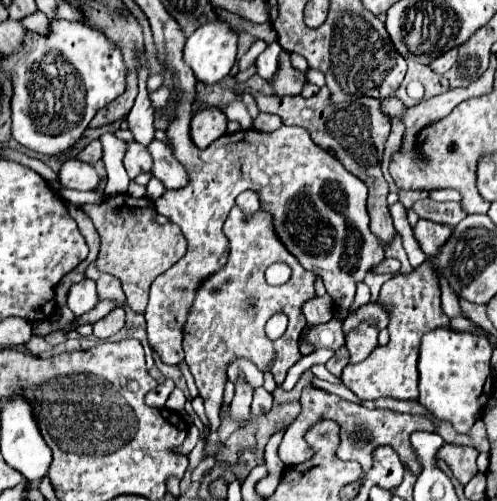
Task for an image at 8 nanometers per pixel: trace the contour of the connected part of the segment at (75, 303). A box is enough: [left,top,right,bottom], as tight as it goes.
[68,279,100,317]

